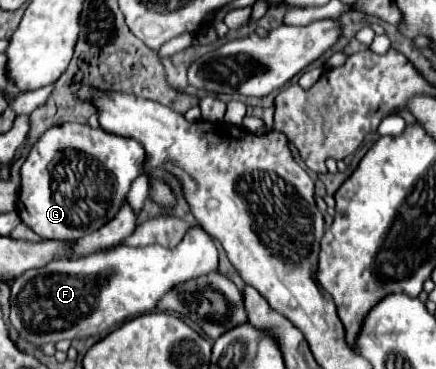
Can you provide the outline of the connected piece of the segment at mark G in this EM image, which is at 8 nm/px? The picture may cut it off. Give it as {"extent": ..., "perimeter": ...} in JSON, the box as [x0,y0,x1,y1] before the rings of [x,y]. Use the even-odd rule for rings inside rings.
{"extent":[19,123,145,241],"perimeter":[[[87,123],[51,127],[21,165],[19,217],[43,239],[77,241],[109,223],[129,193],[129,185],[145,173],[145,149],[139,141],[93,129]]]}

